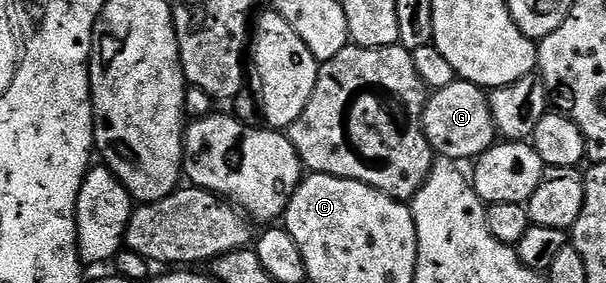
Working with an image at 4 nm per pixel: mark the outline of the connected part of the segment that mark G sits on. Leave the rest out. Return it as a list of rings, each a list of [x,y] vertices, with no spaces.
[[[460,78],[451,82],[451,86],[436,89],[426,99],[425,113],[421,121],[427,142],[434,153],[454,162],[476,161],[477,157],[482,156],[499,140],[488,95],[478,84]]]

